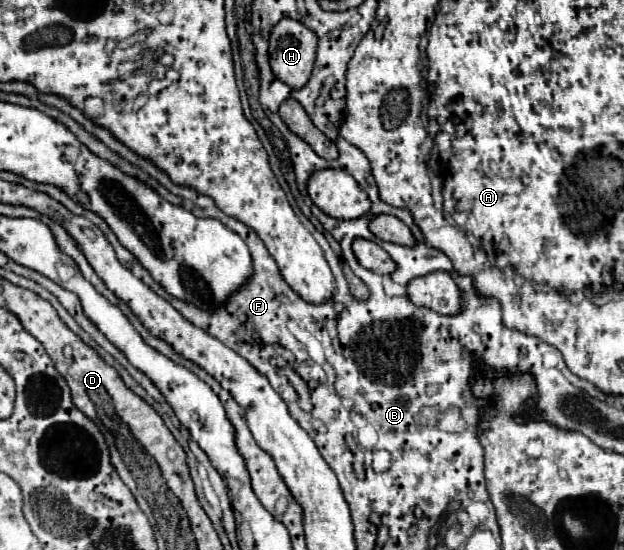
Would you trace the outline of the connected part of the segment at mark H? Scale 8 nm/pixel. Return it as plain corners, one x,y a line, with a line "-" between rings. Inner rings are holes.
283,18
269,36
269,56
273,74
291,86
303,88
311,76
317,54
317,36
299,20

